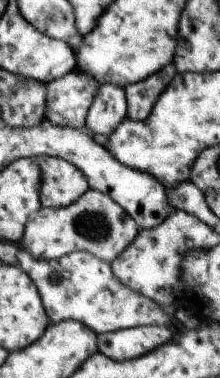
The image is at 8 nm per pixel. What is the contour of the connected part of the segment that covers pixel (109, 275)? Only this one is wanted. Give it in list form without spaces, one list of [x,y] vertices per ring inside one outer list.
[[[19,248],[16,265],[26,270],[25,273],[30,274],[34,282],[38,282],[41,303],[50,323],[75,320],[97,335],[136,326],[166,326],[172,320],[171,316],[162,312],[160,306],[142,294],[120,286],[118,278],[111,271],[111,264],[88,251],[74,251],[58,259],[44,260],[35,259],[29,252]]]

